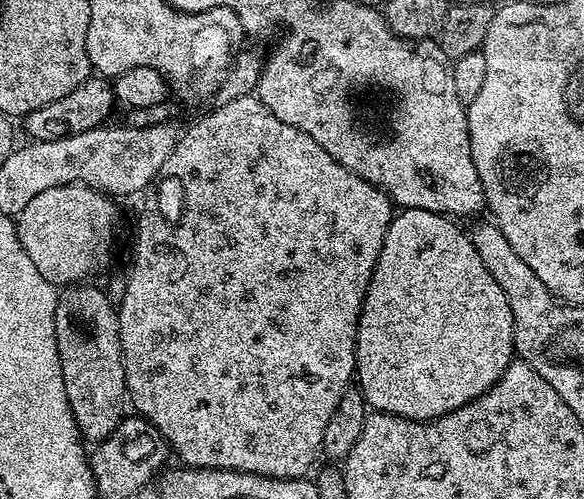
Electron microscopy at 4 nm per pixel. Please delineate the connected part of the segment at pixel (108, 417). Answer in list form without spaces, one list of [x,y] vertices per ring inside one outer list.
[[[83,281],[61,288],[56,305],[56,345],[60,353],[60,369],[64,373],[64,389],[68,393],[68,405],[78,426],[78,434],[83,440],[90,442],[91,439],[91,444],[97,445],[110,436],[116,425],[120,425],[127,410],[125,407],[128,407],[128,396],[115,304],[110,302],[107,292],[102,287],[89,287],[90,285],[89,282]]]

